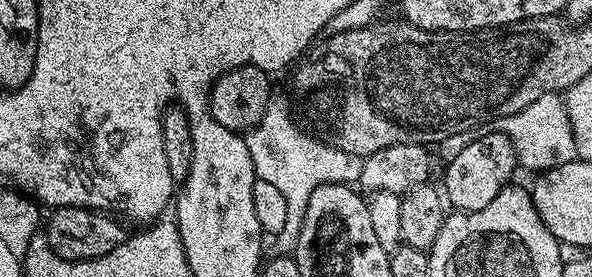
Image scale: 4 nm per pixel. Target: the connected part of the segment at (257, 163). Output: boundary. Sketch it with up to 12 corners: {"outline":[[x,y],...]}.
{"outline":[[268,103],[245,138],[256,176],[289,204],[281,239],[299,236],[313,189],[354,184],[361,159]]}

